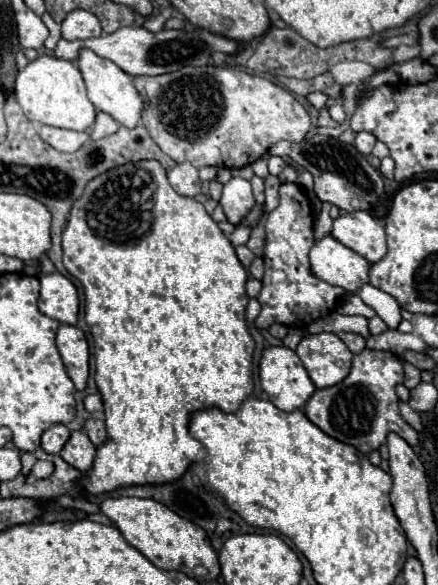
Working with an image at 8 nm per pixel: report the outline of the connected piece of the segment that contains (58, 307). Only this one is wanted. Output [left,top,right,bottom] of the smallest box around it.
[39,273,79,325]

